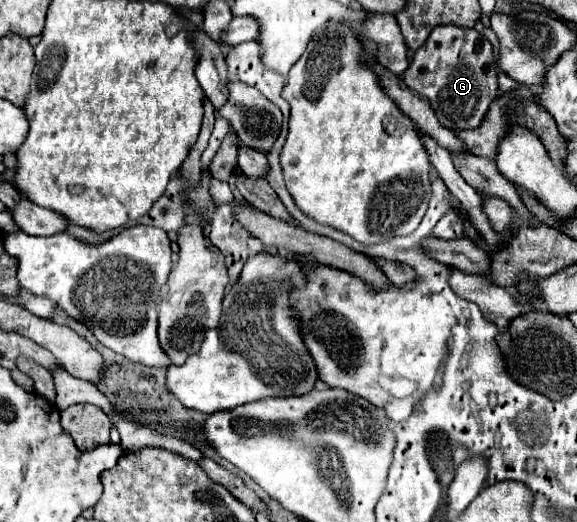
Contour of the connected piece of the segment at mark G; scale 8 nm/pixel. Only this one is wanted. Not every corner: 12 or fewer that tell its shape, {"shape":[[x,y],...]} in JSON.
{"shape":[[437,26],[403,82],[445,128],[479,128],[499,88],[475,28]]}

